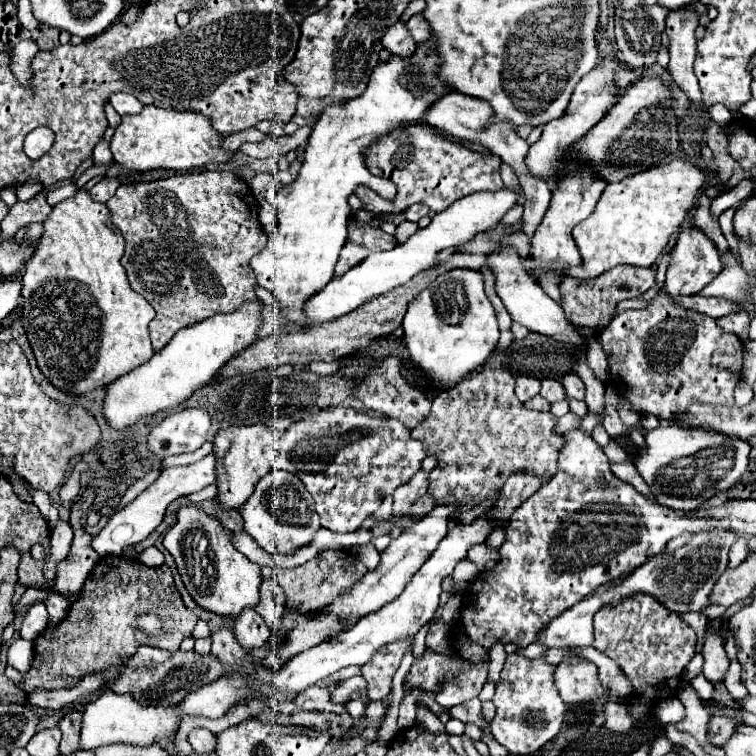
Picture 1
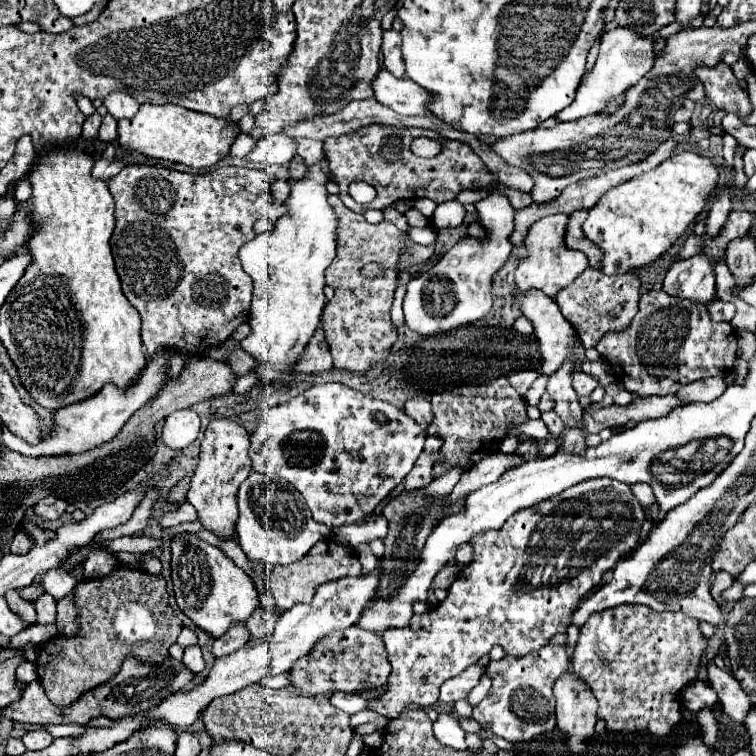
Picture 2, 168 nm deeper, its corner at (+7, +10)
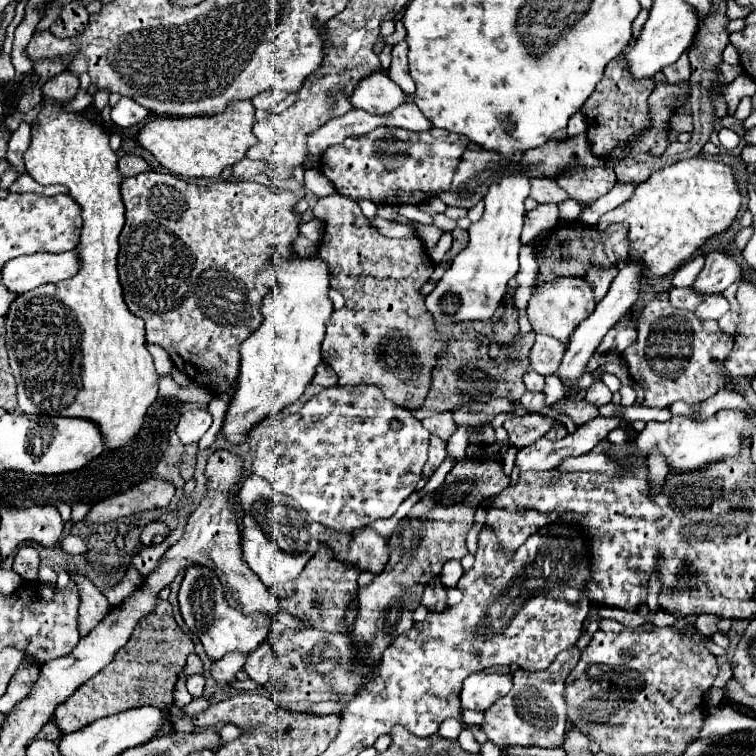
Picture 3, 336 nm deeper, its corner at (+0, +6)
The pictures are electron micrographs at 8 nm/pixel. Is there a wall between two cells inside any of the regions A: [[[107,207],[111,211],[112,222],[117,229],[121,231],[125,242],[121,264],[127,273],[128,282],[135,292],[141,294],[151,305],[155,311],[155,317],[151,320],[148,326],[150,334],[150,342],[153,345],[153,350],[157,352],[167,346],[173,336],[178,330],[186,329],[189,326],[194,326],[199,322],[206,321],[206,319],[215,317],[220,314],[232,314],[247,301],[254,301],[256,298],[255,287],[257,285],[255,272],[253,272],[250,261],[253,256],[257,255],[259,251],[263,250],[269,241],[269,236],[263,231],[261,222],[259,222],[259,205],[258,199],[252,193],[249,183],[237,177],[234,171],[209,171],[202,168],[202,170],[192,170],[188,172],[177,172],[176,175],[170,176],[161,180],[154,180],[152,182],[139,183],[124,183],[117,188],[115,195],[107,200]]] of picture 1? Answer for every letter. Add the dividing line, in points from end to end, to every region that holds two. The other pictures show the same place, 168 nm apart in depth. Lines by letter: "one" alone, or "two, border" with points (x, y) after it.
A: one

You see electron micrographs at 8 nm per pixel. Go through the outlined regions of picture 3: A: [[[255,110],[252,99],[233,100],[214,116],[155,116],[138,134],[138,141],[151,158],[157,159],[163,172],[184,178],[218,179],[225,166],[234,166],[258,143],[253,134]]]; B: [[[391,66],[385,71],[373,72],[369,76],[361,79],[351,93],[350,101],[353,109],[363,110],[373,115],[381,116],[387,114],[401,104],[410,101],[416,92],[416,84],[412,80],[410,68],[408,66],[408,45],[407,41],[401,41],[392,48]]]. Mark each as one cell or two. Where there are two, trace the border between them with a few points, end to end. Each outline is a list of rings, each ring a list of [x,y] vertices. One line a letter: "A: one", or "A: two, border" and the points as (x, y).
A: one
B: two, border (387, 72), (387, 75), (411, 97)

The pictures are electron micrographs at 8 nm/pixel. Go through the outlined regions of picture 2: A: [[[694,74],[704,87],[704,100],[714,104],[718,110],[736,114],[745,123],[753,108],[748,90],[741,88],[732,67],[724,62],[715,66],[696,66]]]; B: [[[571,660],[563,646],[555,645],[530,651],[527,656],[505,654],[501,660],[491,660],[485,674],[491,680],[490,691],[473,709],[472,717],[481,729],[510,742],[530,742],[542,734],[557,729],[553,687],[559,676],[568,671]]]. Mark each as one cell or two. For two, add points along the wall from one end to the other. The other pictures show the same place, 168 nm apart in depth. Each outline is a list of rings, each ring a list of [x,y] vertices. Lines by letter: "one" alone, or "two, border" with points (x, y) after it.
A: one
B: one

